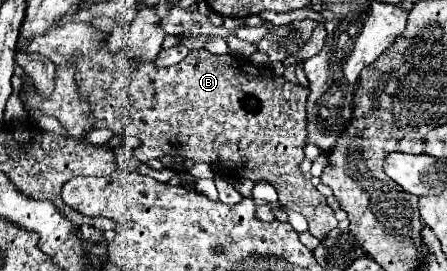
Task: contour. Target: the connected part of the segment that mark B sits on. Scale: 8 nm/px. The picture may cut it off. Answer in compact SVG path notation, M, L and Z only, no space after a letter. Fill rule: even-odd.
M65 22L65 24L57 24L55 28L51 28L47 34L39 36L39 38L31 38L31 42L23 48L23 52L39 52L43 56L47 56L57 68L61 66L69 66L69 62L75 62L75 70L77 70L77 86L79 86L79 96L83 100L89 102L91 106L91 118L93 118L93 128L107 128L111 130L113 134L123 134L123 136L137 136L139 138L139 146L133 150L133 156L147 164L149 160L153 158L163 158L165 154L169 156L181 156L181 158L187 158L187 160L193 160L193 162L205 162L205 164L211 164L217 172L225 174L225 176L239 176L239 178L247 178L247 180L261 180L261 176L265 176L273 188L277 190L279 194L279 202L285 206L285 208L293 208L297 212L301 212L307 222L309 222L309 232L323 242L323 238L327 238L327 234L337 228L337 220L335 220L335 212L333 208L327 204L325 196L319 194L319 190L311 184L311 180L307 180L299 168L299 164L303 162L305 154L303 154L303 144L305 144L305 138L307 138L307 110L305 110L305 104L307 104L307 96L309 96L309 88L305 86L299 86L299 84L293 84L293 82L287 82L283 76L275 76L271 72L271 68L265 68L265 66L253 66L251 62L245 62L245 60L237 60L237 56L231 56L231 54L225 54L225 56L215 56L203 48L199 50L191 50L179 64L173 64L173 66L167 66L167 68L157 68L153 60L135 60L135 58L129 58L127 50L121 50L119 54L111 54L107 50L107 34L101 32L99 28L95 30L95 26L91 24L81 24L81 22ZM245 98L255 98L259 102L257 108L245 108Z

